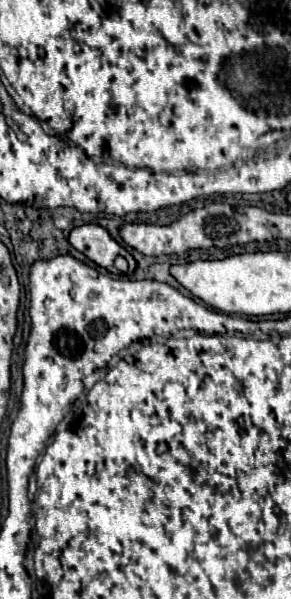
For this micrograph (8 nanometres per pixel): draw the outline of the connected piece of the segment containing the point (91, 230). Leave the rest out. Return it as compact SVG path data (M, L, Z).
M82 225L82 227L72 229L70 243L72 243L74 249L84 253L90 261L94 261L96 265L104 267L110 273L120 275L120 271L114 267L116 257L124 257L132 265L136 265L134 259L130 257L130 253L122 245L118 245L108 235L108 231L104 227L100 227L100 225Z

